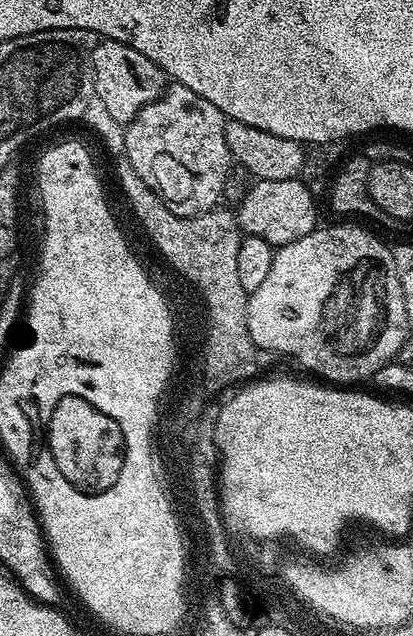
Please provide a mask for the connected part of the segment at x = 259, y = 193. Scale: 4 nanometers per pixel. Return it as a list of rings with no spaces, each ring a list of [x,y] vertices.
[[[256,180],[244,199],[235,209],[236,222],[241,233],[258,238],[266,238],[274,246],[289,244],[306,234],[316,231],[316,200],[305,181],[295,180]]]

